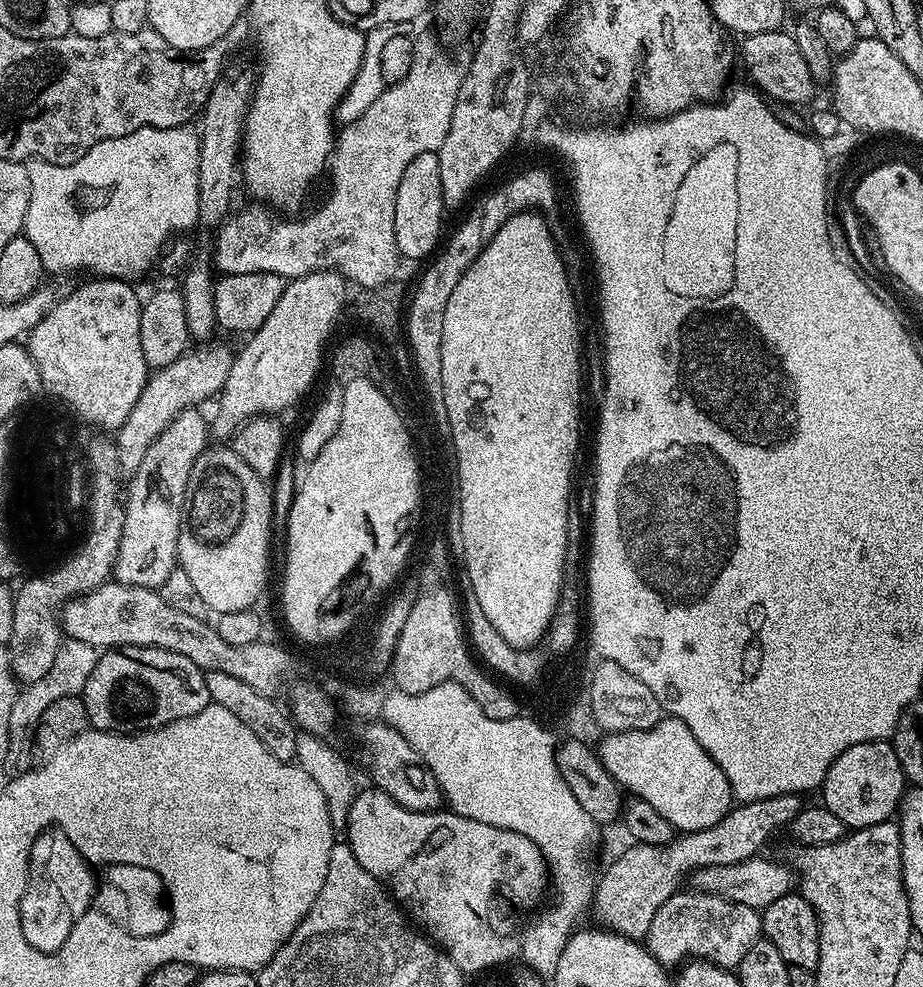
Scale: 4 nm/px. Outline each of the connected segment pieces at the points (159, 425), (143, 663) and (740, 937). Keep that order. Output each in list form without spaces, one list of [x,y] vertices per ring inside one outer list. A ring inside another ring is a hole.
[[[211,344],[189,347],[177,360],[170,362],[170,366],[155,369],[149,375],[142,394],[138,396],[138,402],[134,404],[134,410],[130,410],[130,418],[126,418],[114,436],[121,469],[137,468],[154,438],[158,438],[158,434],[162,434],[162,430],[166,430],[166,426],[170,426],[172,419],[182,410],[203,405],[203,400],[211,396],[212,399],[219,397],[230,374],[234,352],[224,344]]]
[[[109,648],[96,658],[94,674],[86,682],[82,699],[86,706],[88,723],[97,732],[122,732],[131,734],[150,728],[161,728],[178,718],[190,718],[212,703],[210,690],[206,690],[206,673],[190,658],[161,648]]]
[[[677,890],[654,914],[648,927],[648,952],[665,969],[672,970],[695,958],[709,960],[720,968],[739,969],[746,950],[761,939],[761,913],[750,906],[695,890]],[[676,964],[676,965],[675,965]],[[673,967],[673,968],[672,968]]]

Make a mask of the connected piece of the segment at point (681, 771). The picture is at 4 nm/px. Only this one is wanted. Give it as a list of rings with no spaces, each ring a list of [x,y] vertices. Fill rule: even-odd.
[[[661,718],[646,730],[613,732],[598,744],[600,765],[616,779],[621,789],[650,802],[677,833],[697,832],[722,822],[734,807],[732,787],[722,770],[702,750],[702,742],[690,734],[681,720]]]

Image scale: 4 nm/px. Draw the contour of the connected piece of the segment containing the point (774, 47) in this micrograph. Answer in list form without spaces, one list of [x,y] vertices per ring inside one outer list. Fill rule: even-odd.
[[[779,30],[768,33],[758,33],[753,36],[743,37],[740,52],[738,48],[738,60],[744,63],[744,72],[752,79],[752,84],[763,94],[769,101],[777,100],[780,106],[801,106],[800,104],[808,104],[812,100],[812,95],[818,91],[816,79],[810,74],[810,66],[806,66],[805,60],[802,58],[802,50],[798,50],[798,42],[792,36],[791,31]]]

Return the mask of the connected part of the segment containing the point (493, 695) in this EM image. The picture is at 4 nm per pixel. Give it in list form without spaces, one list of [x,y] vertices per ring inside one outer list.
[[[428,590],[425,596],[424,593],[417,595],[406,626],[402,627],[390,669],[390,679],[396,683],[393,685],[406,694],[422,694],[434,686],[454,680],[458,686],[468,689],[478,706],[482,706],[486,718],[514,718],[518,715],[516,700],[503,688],[503,683],[476,684],[476,675],[479,674],[481,665],[474,659],[466,643],[466,632],[462,627],[462,616],[458,611],[457,601],[455,604],[448,592],[436,591],[440,590]]]

